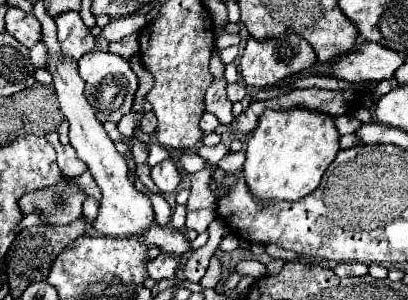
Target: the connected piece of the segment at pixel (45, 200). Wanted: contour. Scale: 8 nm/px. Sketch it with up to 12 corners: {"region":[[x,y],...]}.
{"region":[[68,177],[46,191],[22,197],[22,213],[34,209],[50,225],[82,215],[86,195]]}

